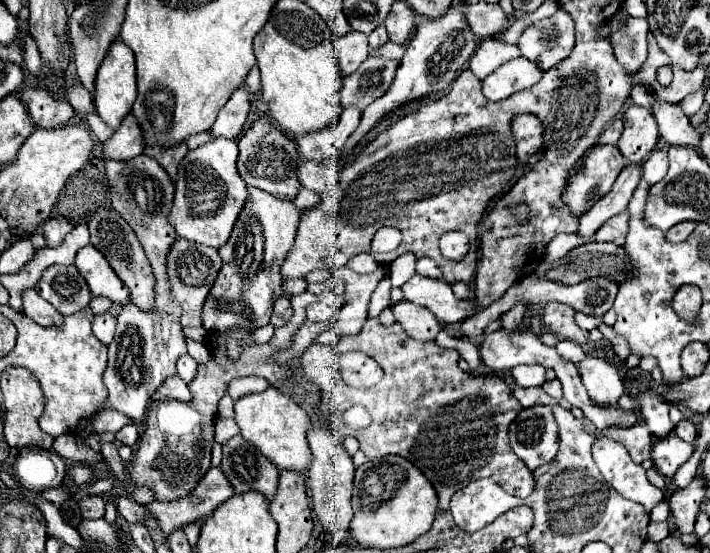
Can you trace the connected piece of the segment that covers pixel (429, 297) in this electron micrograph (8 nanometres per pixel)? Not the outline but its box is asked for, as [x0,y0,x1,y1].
[402,276,478,324]

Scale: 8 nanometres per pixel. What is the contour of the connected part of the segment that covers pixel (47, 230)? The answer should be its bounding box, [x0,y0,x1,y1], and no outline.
[42,216,74,248]

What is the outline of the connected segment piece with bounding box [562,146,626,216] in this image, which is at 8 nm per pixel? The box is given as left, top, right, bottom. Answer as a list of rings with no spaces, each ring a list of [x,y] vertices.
[[[616,146],[592,148],[580,164],[580,176],[570,178],[562,192],[564,204],[574,216],[590,210],[590,204],[598,202],[600,196],[610,192],[610,186],[626,166],[626,158]]]

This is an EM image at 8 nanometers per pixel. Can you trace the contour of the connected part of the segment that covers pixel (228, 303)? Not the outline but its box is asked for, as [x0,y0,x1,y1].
[204,188,300,332]

